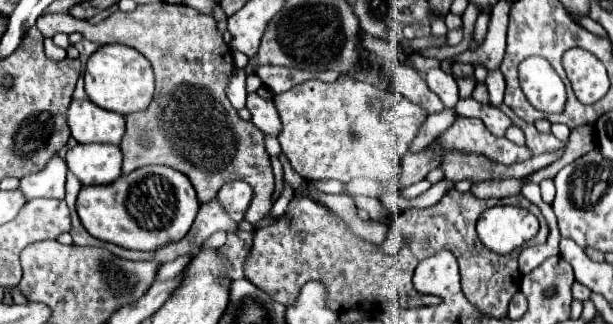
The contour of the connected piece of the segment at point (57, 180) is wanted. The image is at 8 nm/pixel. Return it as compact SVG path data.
M60 155L52 157L44 169L30 173L20 179L20 189L28 199L34 197L56 197L64 199L64 183L66 183L68 167Z

